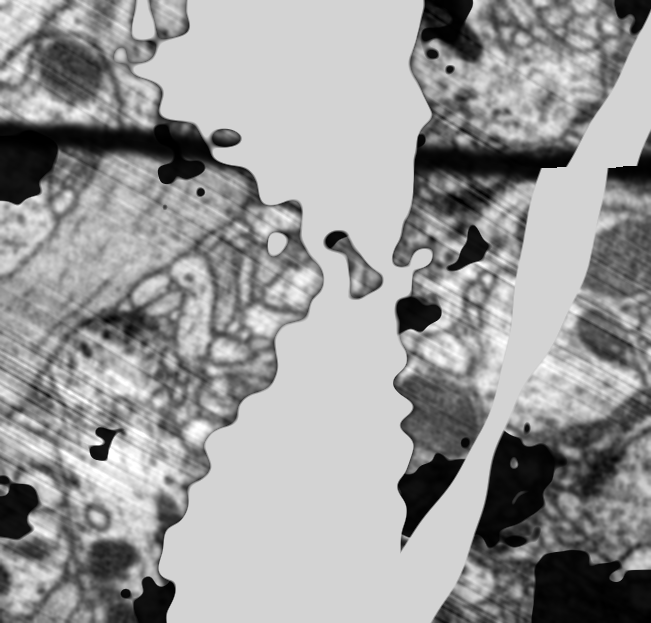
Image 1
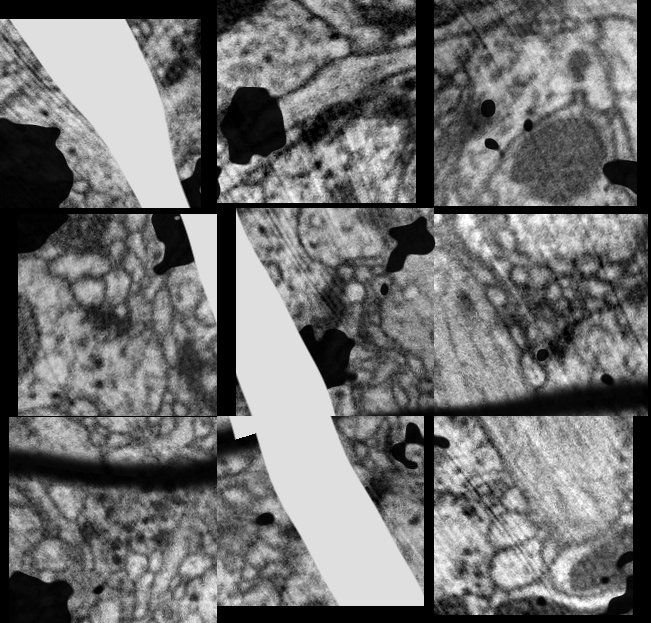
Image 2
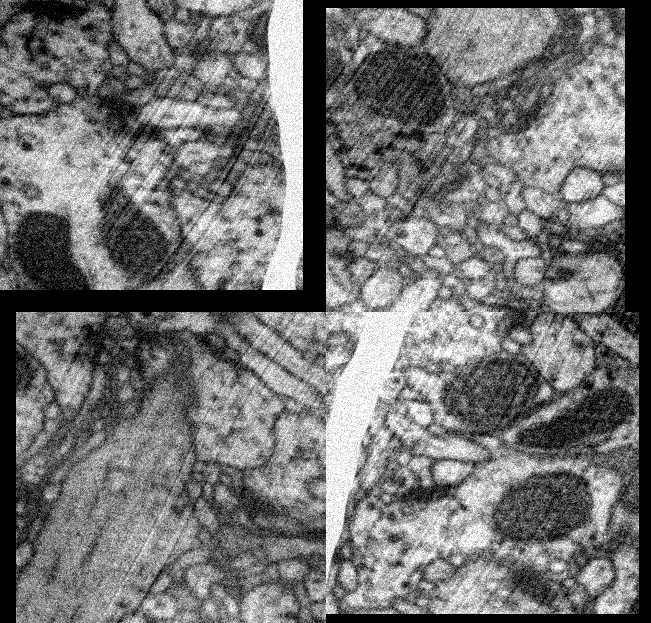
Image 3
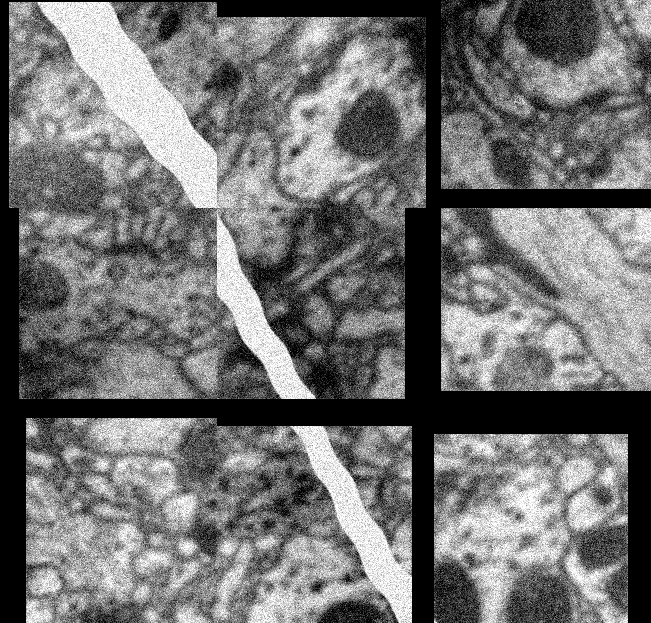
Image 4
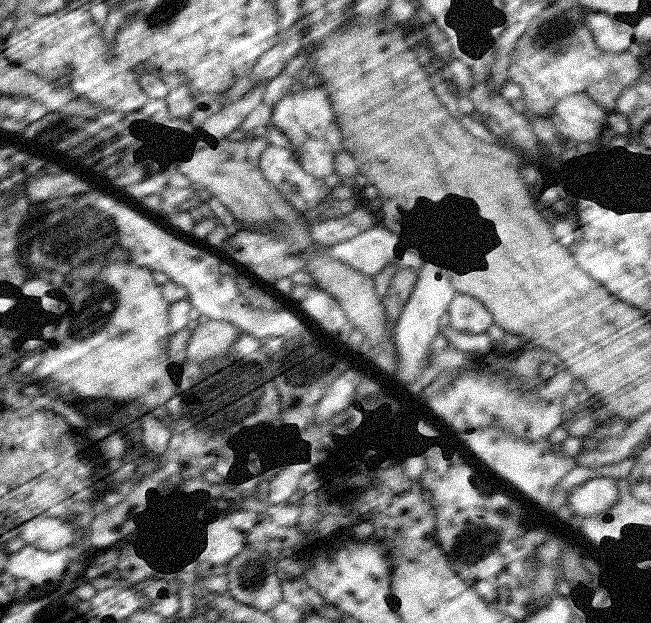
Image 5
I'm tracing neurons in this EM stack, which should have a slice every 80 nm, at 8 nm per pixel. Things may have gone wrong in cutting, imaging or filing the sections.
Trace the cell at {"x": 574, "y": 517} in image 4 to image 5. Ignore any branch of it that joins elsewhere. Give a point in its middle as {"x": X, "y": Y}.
{"x": 593, "y": 498}

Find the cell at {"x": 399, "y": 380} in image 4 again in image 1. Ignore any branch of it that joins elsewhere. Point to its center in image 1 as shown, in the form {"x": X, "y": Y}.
{"x": 192, "y": 337}

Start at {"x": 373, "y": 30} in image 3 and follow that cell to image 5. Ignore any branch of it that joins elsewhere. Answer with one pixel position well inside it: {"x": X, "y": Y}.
{"x": 212, "y": 339}

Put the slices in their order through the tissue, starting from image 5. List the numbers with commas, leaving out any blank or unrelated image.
5, 1, 3, 2, 4

